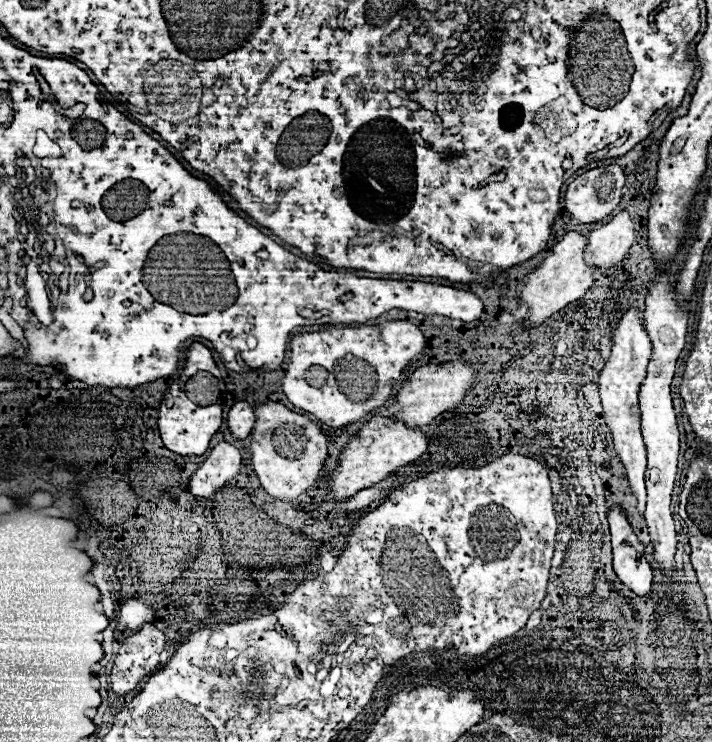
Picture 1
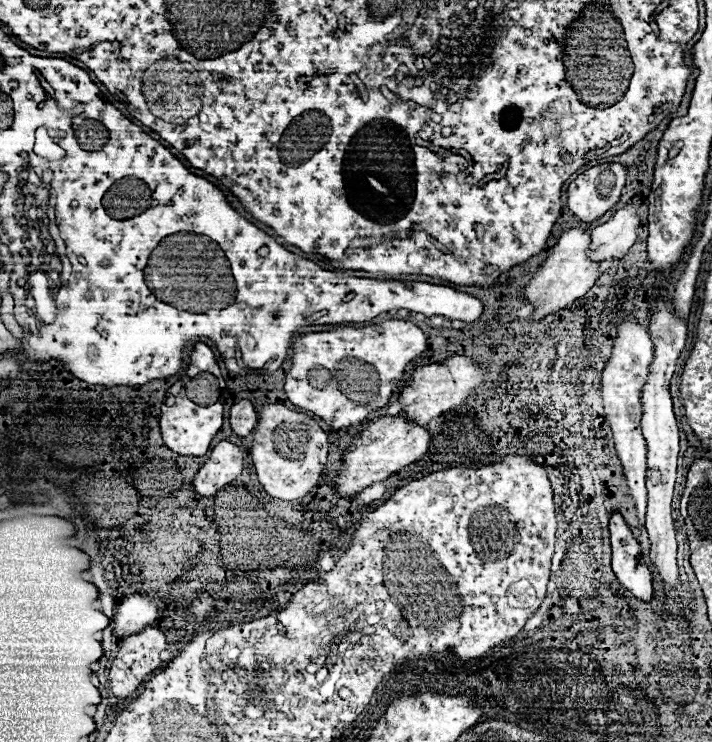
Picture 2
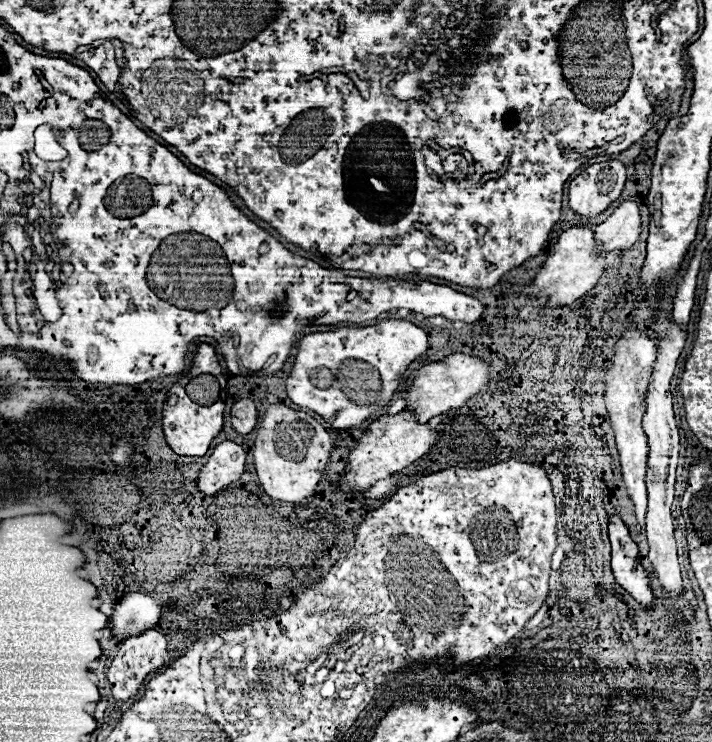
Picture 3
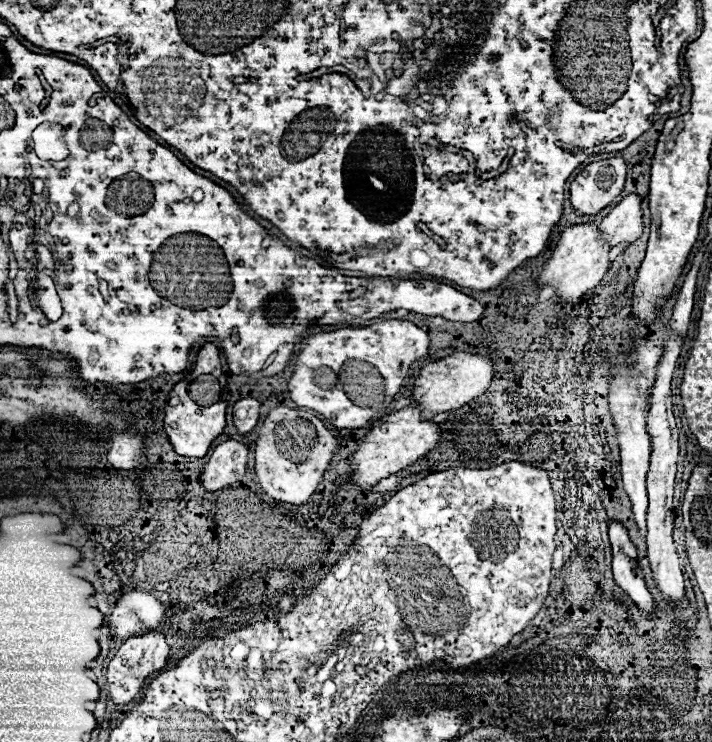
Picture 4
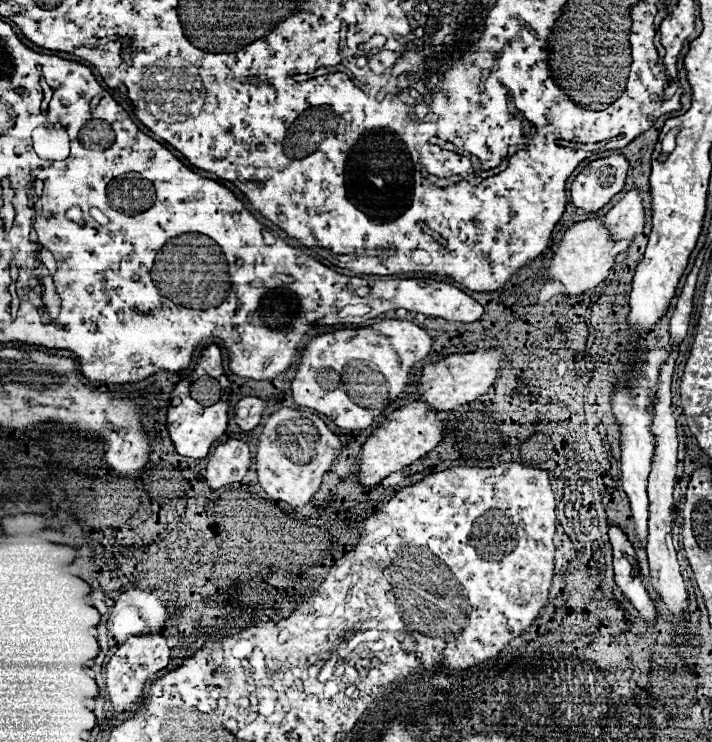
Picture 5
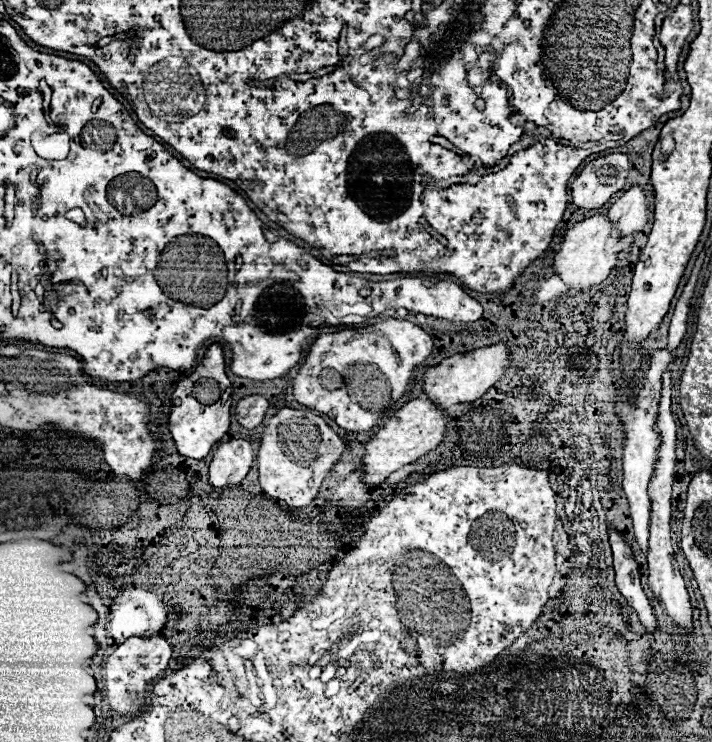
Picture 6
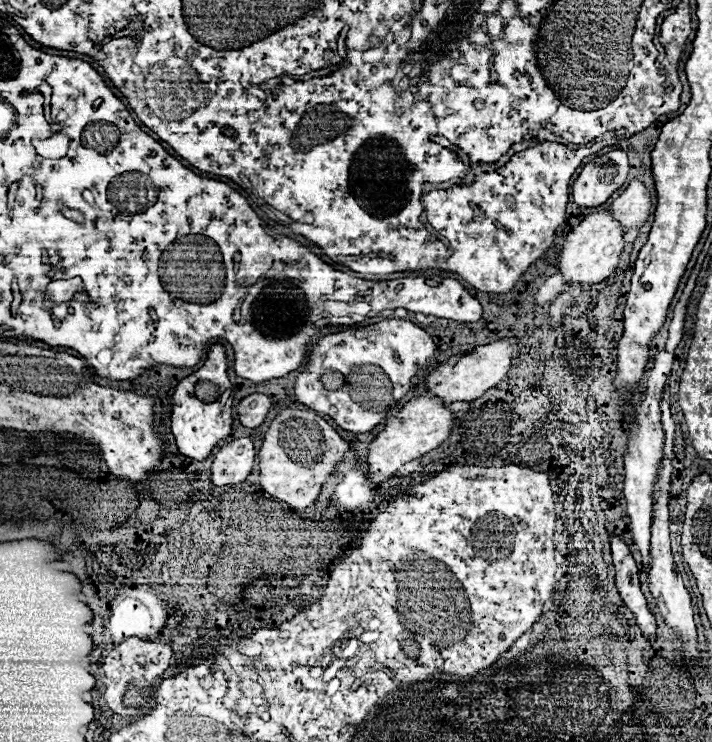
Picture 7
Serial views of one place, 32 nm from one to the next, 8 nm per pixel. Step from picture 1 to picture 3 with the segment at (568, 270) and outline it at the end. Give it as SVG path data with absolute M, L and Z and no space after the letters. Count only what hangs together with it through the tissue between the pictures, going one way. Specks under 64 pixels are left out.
M574 226L560 234L556 246L552 248L548 260L540 268L538 276L530 286L532 296L540 296L548 292L548 306L568 306L574 300L582 298L588 290L592 290L606 270L606 254L600 254L600 244L594 240L594 226Z

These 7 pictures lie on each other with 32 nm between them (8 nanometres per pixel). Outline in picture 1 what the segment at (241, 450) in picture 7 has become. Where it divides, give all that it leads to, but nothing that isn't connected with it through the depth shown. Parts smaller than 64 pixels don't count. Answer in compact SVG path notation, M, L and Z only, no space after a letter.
M220 442L212 448L210 456L194 472L190 480L190 492L200 498L212 496L226 482L236 478L242 468L242 452L230 442Z

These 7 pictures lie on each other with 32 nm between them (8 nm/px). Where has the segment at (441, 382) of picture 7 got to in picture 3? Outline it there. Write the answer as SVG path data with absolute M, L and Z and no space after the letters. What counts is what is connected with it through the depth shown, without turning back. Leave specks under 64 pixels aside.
M450 354L444 360L426 364L418 370L412 388L404 396L408 400L406 408L414 410L420 422L428 422L430 418L448 412L450 408L464 406L472 396L476 396L488 386L488 380L490 380L490 366L482 358L468 354Z

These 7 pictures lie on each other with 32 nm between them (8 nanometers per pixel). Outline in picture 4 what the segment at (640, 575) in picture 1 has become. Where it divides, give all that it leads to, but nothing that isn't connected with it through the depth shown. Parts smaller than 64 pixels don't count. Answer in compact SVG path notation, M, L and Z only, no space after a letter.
M612 522L608 534L612 544L612 570L616 584L632 598L646 618L652 618L654 600L644 584L644 574L636 560L636 546L630 542L628 532L620 522Z

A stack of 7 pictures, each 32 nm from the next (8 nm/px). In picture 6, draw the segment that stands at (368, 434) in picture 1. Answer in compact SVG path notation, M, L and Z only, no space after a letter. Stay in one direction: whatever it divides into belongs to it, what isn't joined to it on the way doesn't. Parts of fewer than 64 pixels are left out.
M416 398L406 402L398 412L394 412L390 418L386 418L384 426L372 436L372 440L366 444L366 454L364 454L364 478L368 484L380 484L384 482L392 472L420 456L428 454L434 450L444 438L444 426L448 428L450 416L446 414L444 420L444 408L440 408L434 402L428 402L426 398Z

